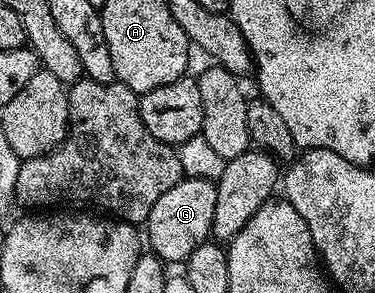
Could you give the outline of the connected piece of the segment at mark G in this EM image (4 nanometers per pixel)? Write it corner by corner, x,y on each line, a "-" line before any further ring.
184,177
168,193
162,194
160,201
152,205
144,224
144,239
150,242
149,250
163,263
181,264
190,256
192,249
211,238
216,213
217,186
209,179

